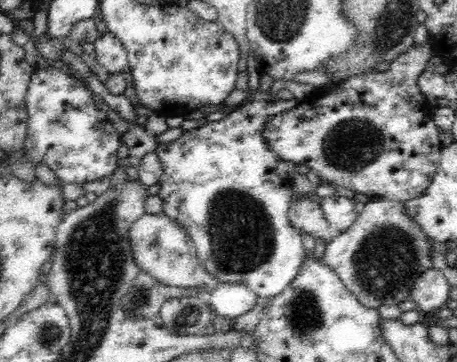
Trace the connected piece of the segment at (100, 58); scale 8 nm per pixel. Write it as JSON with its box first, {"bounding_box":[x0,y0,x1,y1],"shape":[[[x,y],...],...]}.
{"bounding_box":[93,31,129,75],"shape":[[[107,31],[98,34],[94,46],[93,57],[96,64],[101,64],[103,69],[113,75],[128,71],[129,64],[125,46],[116,39],[113,33]]]}

